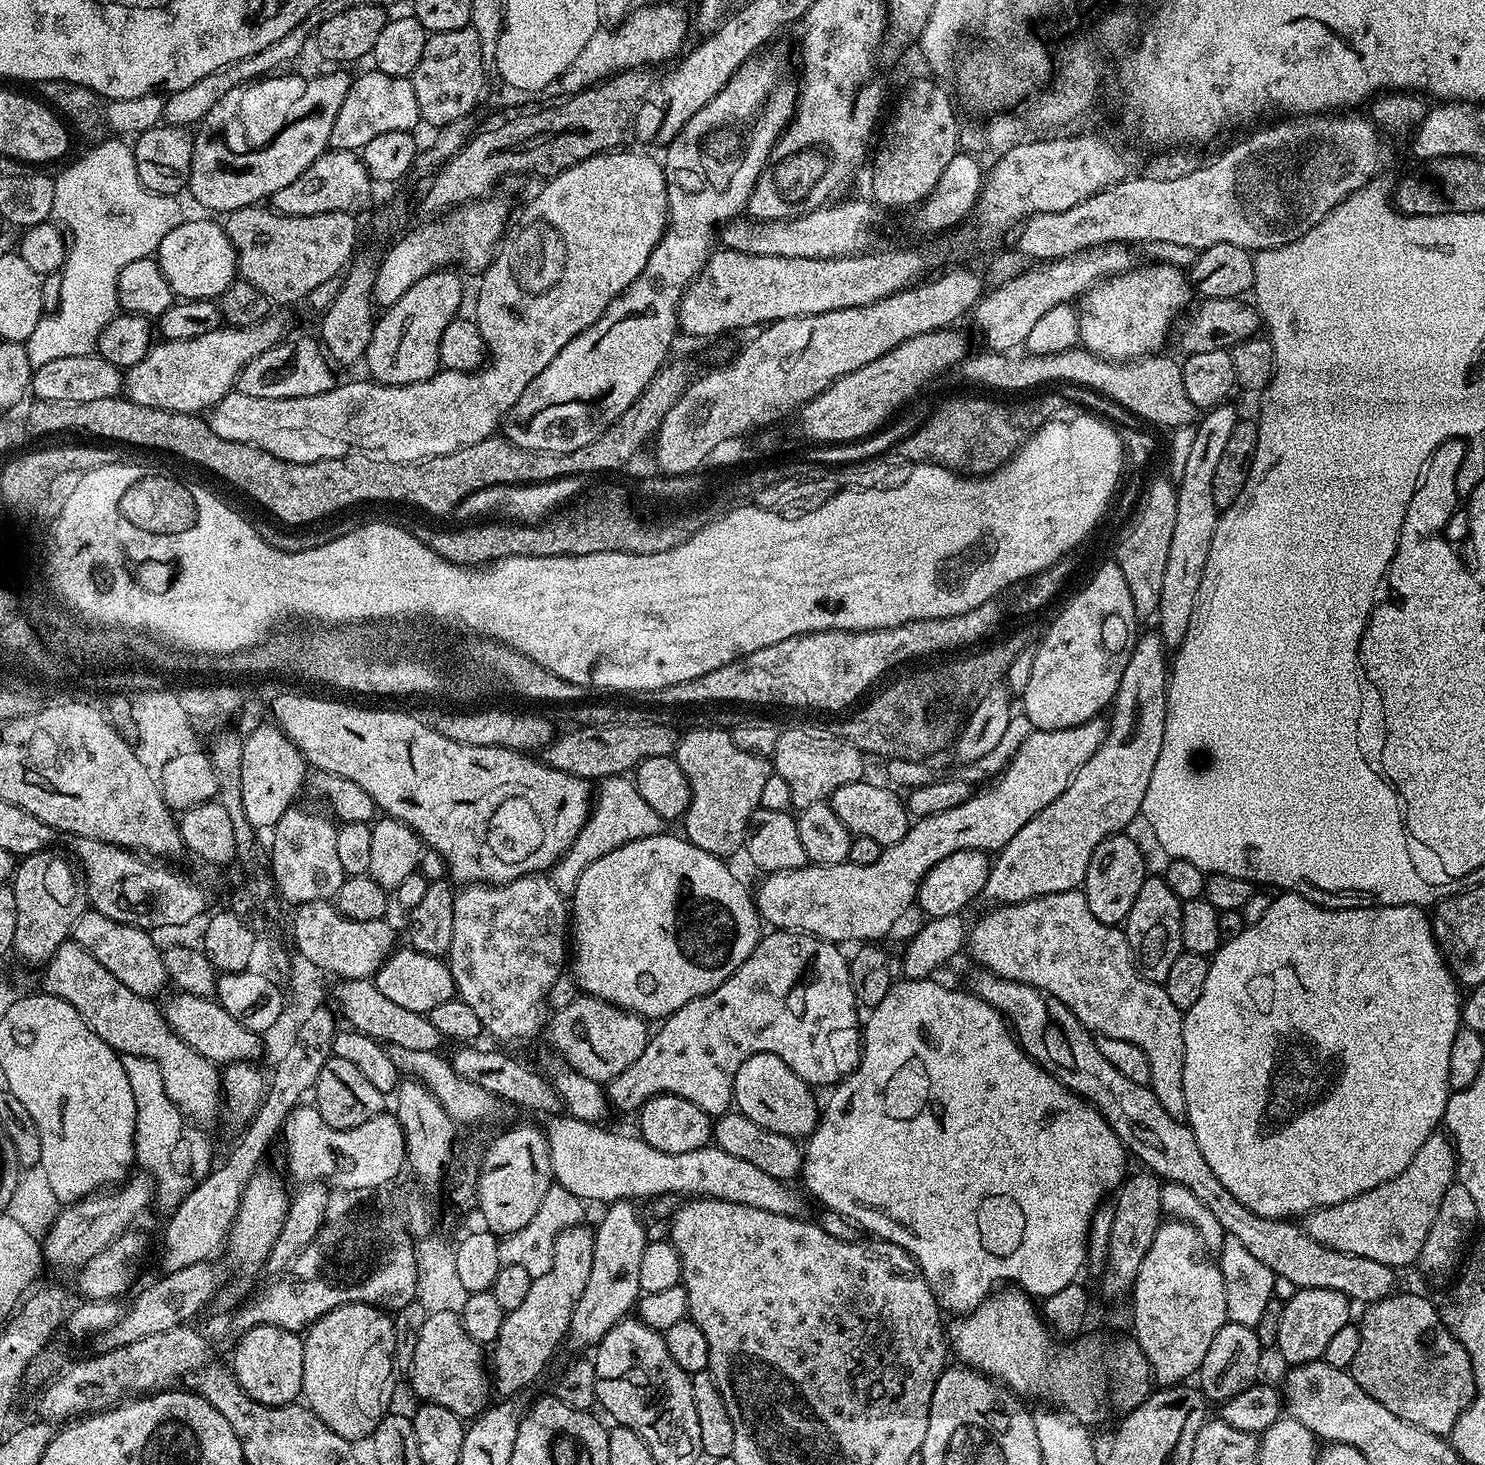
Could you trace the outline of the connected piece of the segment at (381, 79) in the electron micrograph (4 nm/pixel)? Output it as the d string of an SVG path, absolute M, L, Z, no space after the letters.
M369 70L353 79L346 102L342 102L342 110L338 110L334 130L330 130L330 145L337 152L359 153L366 142L370 142L370 138L378 138L378 134L387 134L389 130L412 132L415 124L420 123L418 98L414 98L411 79Z

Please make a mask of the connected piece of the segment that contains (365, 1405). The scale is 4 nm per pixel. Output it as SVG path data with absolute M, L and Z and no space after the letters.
M344 1304L340 1308L335 1308L327 1312L322 1318L318 1318L303 1333L304 1349L302 1350L302 1400L312 1412L322 1418L322 1422L326 1422L326 1426L330 1426L330 1430L334 1430L334 1434L338 1434L342 1438L346 1438L350 1442L356 1440L367 1441L371 1437L372 1432L378 1426L378 1422L383 1416L389 1415L390 1408L388 1403L392 1400L392 1376L394 1377L394 1365L392 1363L392 1355L394 1354L394 1346L396 1345L396 1326L391 1315L387 1316L385 1309L380 1306L371 1304Z

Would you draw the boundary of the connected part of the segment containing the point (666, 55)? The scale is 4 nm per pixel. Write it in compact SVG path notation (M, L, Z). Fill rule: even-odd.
M644 4L641 8L640 5L633 7L619 24L608 30L612 32L598 31L590 38L590 42L586 42L586 46L582 46L582 54L574 58L568 71L556 81L555 91L564 92L560 94L581 92L618 72L631 72L633 68L647 69L652 66L648 64L667 65L681 55L688 28L690 32L690 16L676 4Z

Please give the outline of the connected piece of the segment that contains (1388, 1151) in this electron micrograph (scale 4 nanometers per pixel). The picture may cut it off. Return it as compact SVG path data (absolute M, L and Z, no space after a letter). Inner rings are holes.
M1281 891L1277 896L1280 897L1249 928L1242 929L1237 936L1232 936L1229 940L1227 937L1212 953L1208 961L1206 986L1198 1002L1194 1002L1194 1006L1190 1006L1188 1011L1183 1013L1184 1025L1182 1026L1182 1042L1184 1043L1182 1086L1186 1094L1186 1123L1192 1129L1194 1138L1198 1142L1198 1150L1202 1150L1202 1158L1206 1158L1210 1170L1218 1174L1218 1182L1222 1182L1222 1186L1226 1186L1226 1190L1230 1190L1230 1194L1234 1194L1234 1198L1242 1202L1242 1206L1254 1210L1254 1214L1271 1220L1300 1218L1309 1212L1315 1212L1318 1208L1329 1208L1338 1202L1346 1202L1366 1190L1374 1190L1382 1186L1382 1182L1393 1180L1395 1176L1402 1174L1402 1170L1406 1170L1406 1166L1410 1166L1414 1154L1422 1150L1422 1142L1426 1142L1426 1138L1430 1138L1441 1127L1450 1095L1448 1086L1450 1045L1454 1042L1454 1034L1462 1027L1460 1022L1462 996L1461 993L1456 993L1457 981L1448 965L1444 963L1444 955L1440 952L1440 947L1436 945L1436 935L1432 933L1432 922L1425 909L1416 908L1413 904L1386 906L1385 908L1323 908L1322 905L1310 902L1305 896L1299 896L1296 892Z

